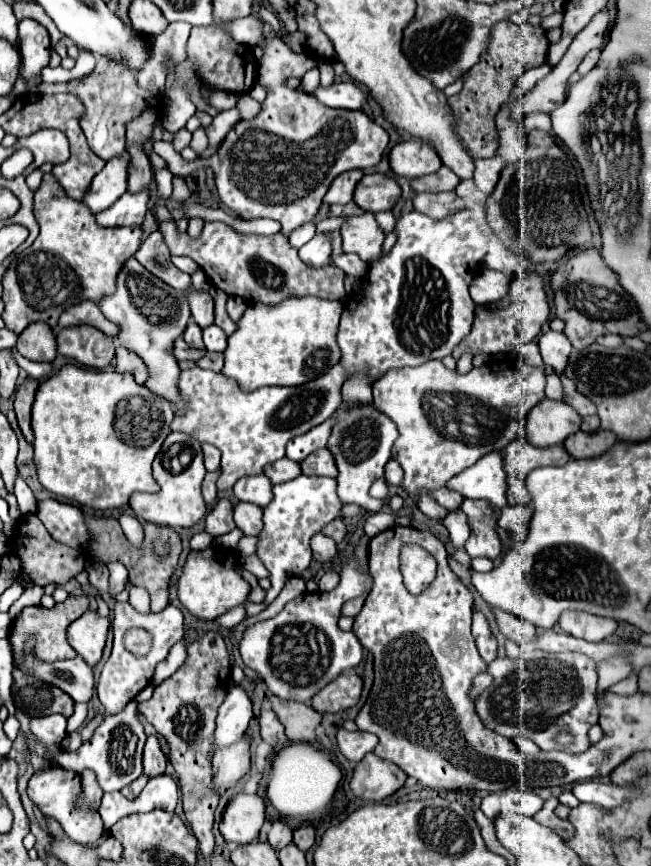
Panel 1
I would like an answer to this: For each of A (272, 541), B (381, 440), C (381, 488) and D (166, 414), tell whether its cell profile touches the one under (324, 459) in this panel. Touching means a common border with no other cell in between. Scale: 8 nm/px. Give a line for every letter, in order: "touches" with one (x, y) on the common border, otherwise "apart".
A: touches (319, 475)
B: touches (334, 461)
C: apart
D: apart

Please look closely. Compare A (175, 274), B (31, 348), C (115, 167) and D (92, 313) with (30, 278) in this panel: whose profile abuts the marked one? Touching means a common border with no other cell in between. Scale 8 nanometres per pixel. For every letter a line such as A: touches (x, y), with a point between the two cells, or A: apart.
A: touches (138, 248)
B: touches (34, 322)
C: touches (87, 207)
D: touches (71, 307)

